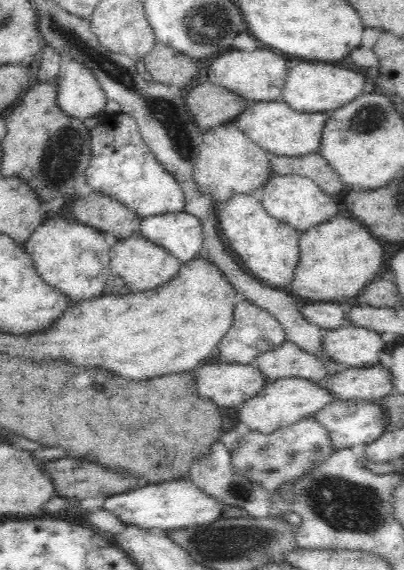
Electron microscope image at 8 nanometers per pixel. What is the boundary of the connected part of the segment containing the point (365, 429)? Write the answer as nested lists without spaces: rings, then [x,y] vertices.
[[[335,399],[318,410],[313,417],[327,429],[330,441],[335,449],[351,447],[355,444],[371,444],[388,428],[388,415],[384,414],[380,401]]]

